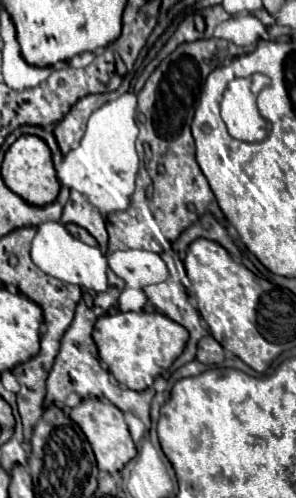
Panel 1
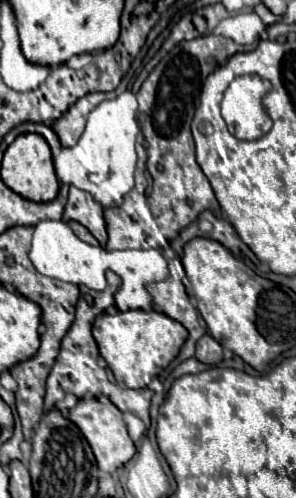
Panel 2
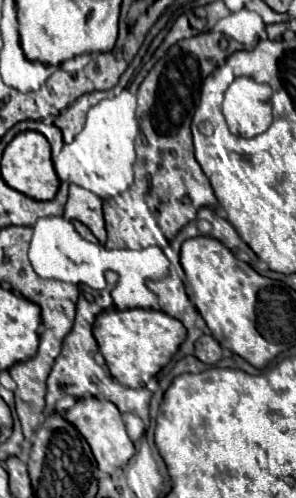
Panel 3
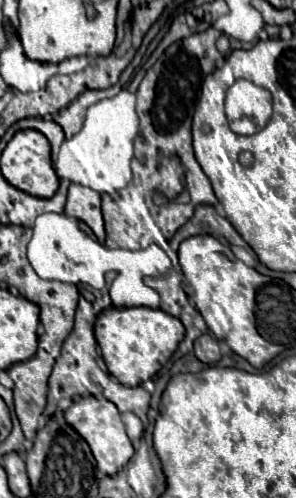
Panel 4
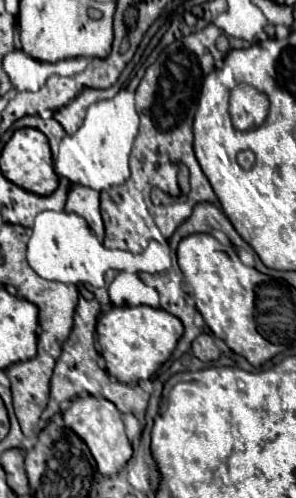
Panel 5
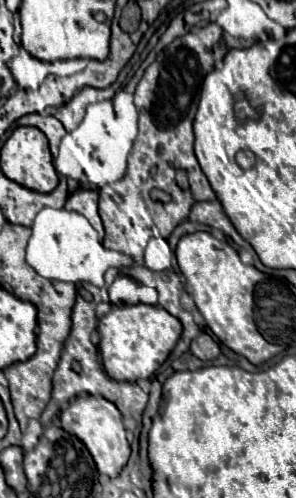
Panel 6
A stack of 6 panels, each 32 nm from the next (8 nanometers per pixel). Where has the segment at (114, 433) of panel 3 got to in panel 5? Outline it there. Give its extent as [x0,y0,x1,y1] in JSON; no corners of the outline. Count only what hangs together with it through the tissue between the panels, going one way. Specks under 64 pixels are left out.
[62,396,132,476]

